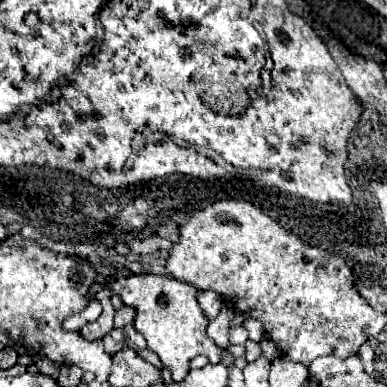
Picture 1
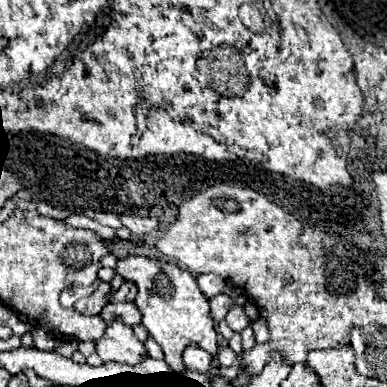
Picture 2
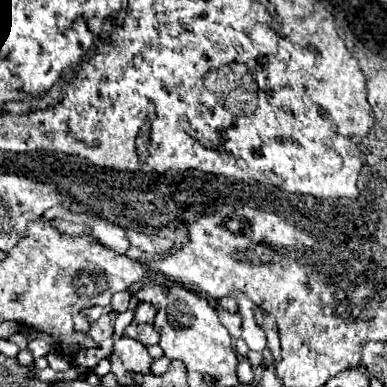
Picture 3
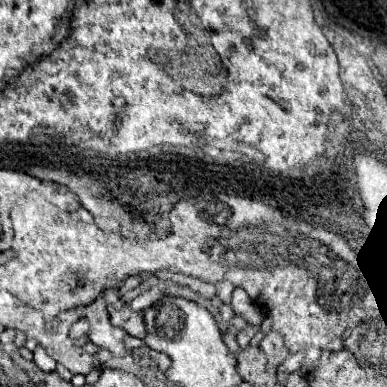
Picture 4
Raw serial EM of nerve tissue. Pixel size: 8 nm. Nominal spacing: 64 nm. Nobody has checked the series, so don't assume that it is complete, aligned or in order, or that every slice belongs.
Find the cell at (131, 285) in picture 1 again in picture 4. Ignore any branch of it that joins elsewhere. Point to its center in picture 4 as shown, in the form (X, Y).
(186, 331)

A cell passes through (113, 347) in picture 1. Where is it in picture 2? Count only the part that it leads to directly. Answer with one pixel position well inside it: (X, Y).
(128, 313)

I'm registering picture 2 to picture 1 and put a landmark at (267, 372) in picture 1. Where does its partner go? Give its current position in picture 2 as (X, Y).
(260, 360)

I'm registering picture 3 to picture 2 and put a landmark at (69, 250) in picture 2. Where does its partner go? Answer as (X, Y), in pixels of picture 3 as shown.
(84, 275)

